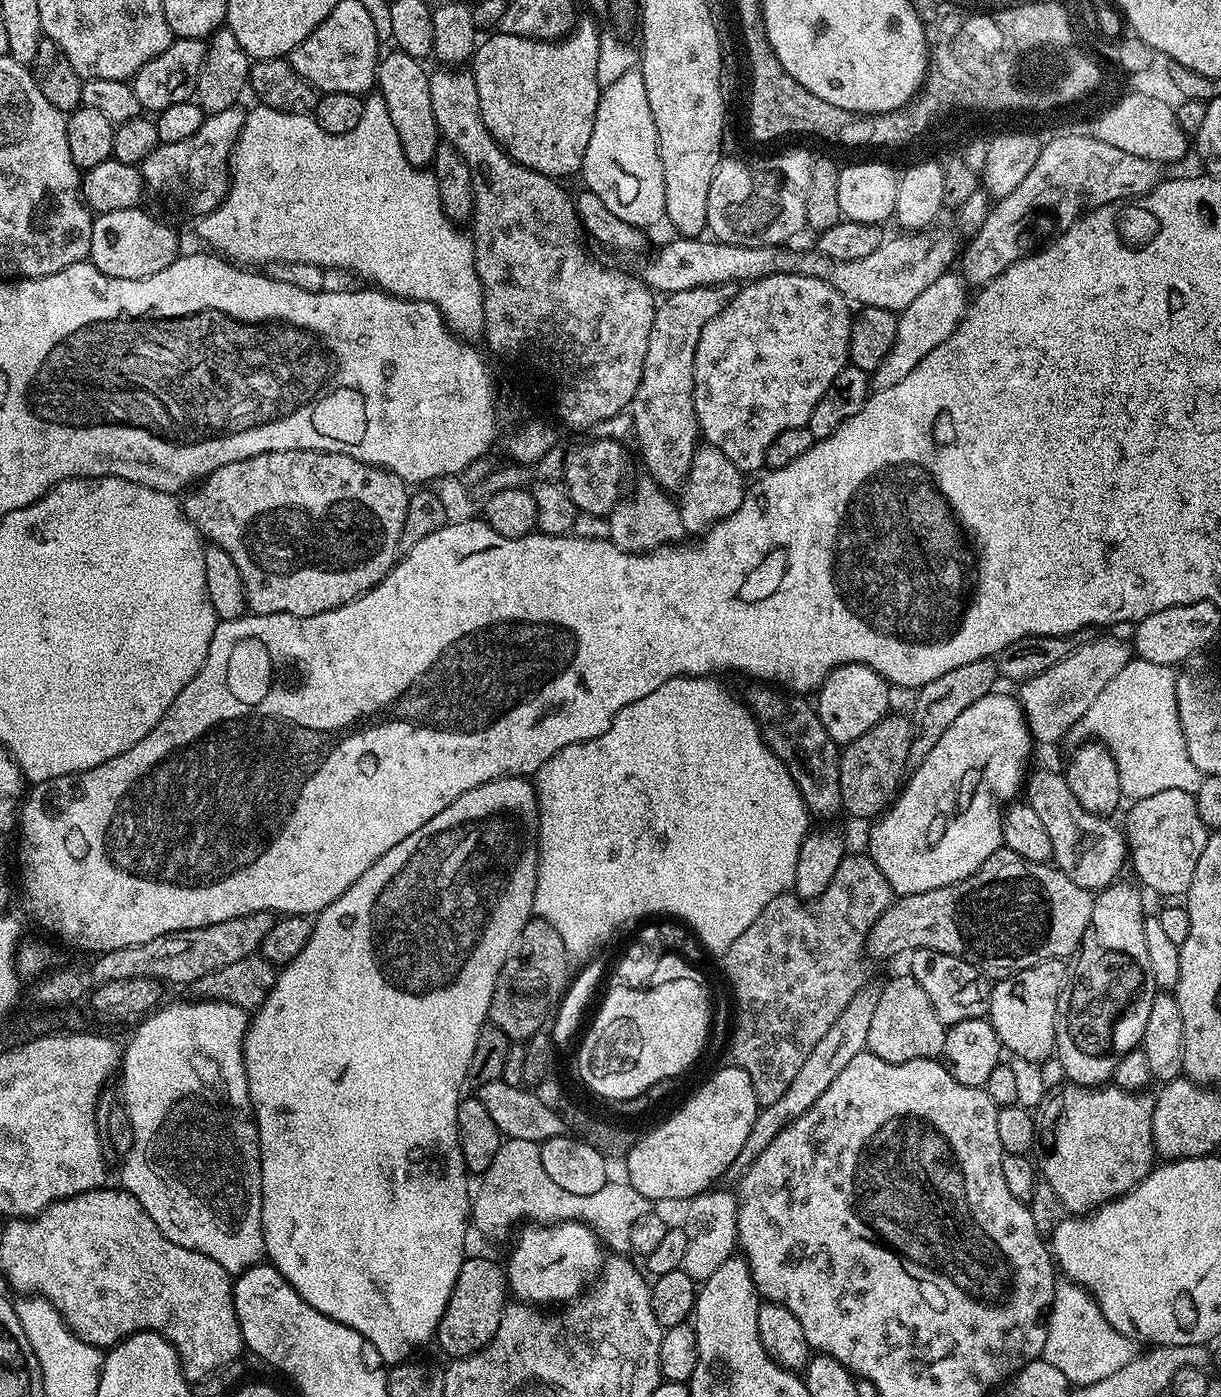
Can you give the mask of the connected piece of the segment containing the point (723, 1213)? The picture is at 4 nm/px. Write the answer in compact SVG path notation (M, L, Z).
M711 1189L694 1196L685 1205L686 1212L682 1227L686 1234L686 1255L683 1270L690 1274L692 1280L703 1282L714 1274L722 1263L729 1259L737 1249L737 1202L733 1191L726 1192Z

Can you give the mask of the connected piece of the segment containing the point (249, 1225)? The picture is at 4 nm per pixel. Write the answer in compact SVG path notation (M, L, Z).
M187 998L181 1004L168 1004L157 1007L147 1013L135 1025L136 1033L132 1036L128 1048L122 1052L122 1076L124 1072L124 1100L122 1107L130 1114L130 1122L134 1122L134 1146L130 1146L127 1156L123 1157L120 1168L120 1180L124 1191L136 1196L142 1202L142 1210L154 1218L154 1226L170 1242L178 1246L186 1246L186 1250L194 1250L198 1254L206 1254L206 1258L214 1258L222 1270L230 1274L239 1274L265 1259L264 1235L262 1234L262 1166L260 1165L260 1139L256 1122L252 1114L252 1103L248 1093L248 1079L244 1065L244 1036L248 1032L249 1013L243 1008L234 1006L225 1000L206 1000L203 998Z

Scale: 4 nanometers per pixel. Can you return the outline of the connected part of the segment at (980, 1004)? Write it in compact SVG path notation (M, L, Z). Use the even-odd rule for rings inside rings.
M919 948L911 953L912 968L910 974L926 990L926 998L930 998L930 1006L934 1006L934 1014L946 1026L966 1022L970 1018L987 1017L990 998L992 997L992 984L989 977L980 969L966 962L961 956L942 954L942 950Z

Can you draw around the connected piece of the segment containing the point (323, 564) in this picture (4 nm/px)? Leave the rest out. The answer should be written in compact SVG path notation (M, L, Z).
M286 450L285 452L263 452L245 460L222 465L218 470L214 470L203 480L199 481L198 486L193 487L183 497L182 507L186 518L196 527L197 532L208 544L218 545L222 550L226 550L226 554L230 554L230 558L234 558L234 566L238 566L238 574L242 574L248 607L255 615L290 614L291 616L313 616L319 612L349 604L350 601L356 599L363 592L369 592L392 569L393 564L398 559L400 535L406 518L409 495L409 489L402 478L398 478L394 473L388 472L384 468L376 468L372 464L358 462L341 452Z

